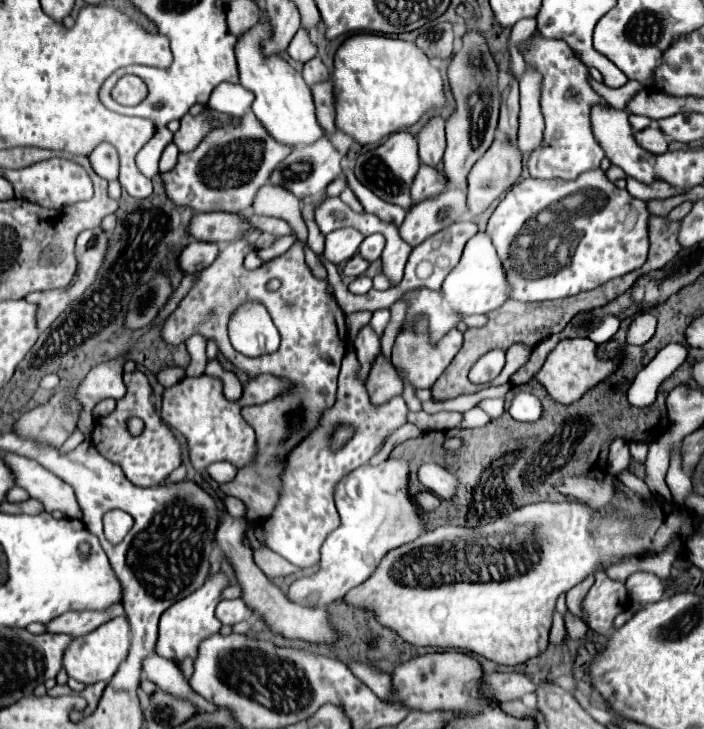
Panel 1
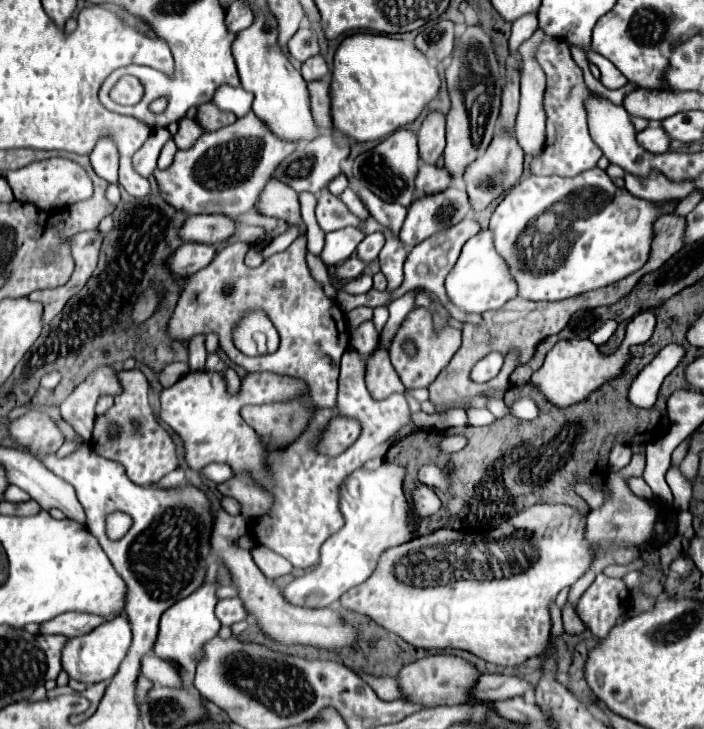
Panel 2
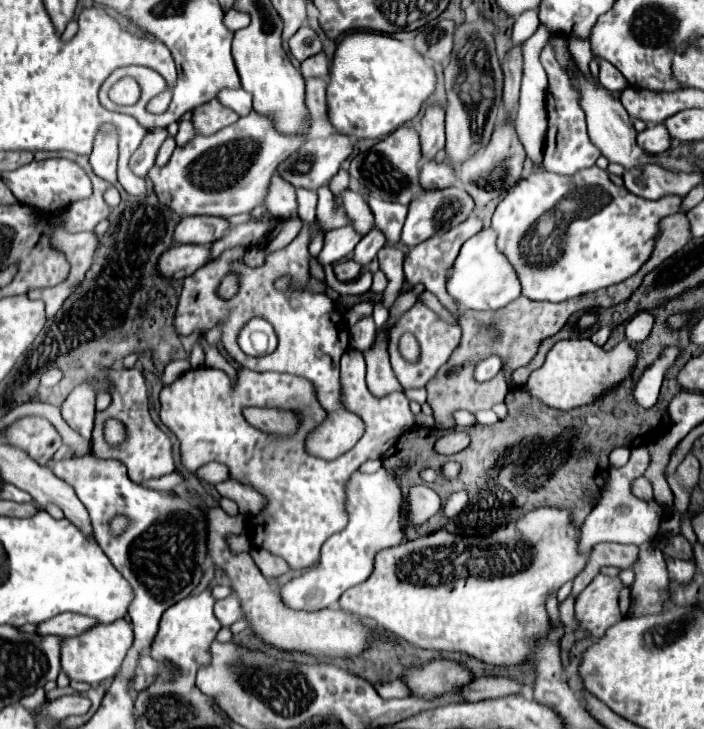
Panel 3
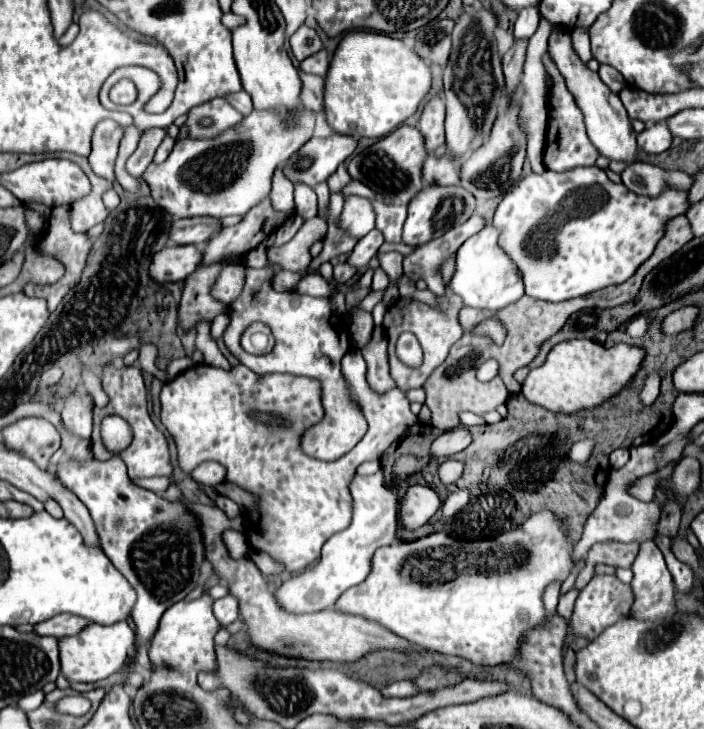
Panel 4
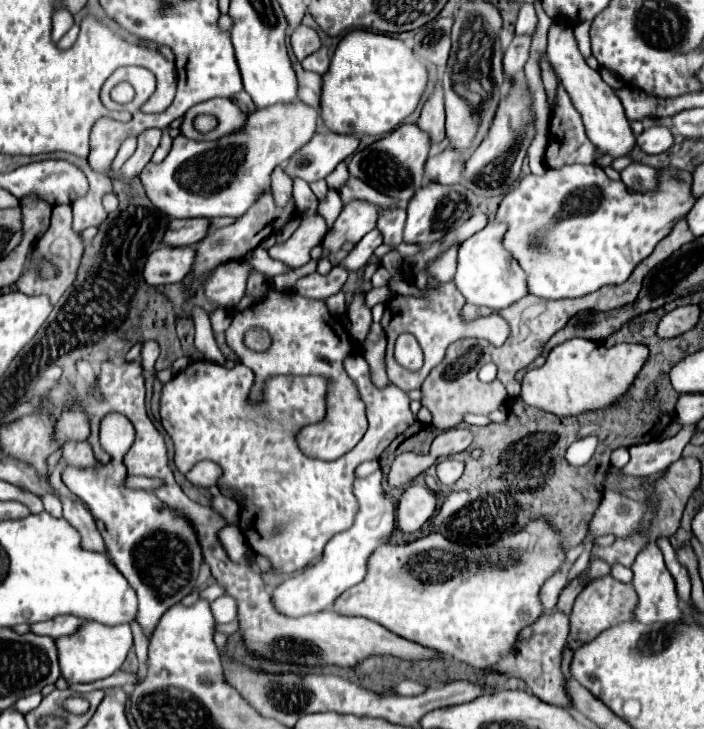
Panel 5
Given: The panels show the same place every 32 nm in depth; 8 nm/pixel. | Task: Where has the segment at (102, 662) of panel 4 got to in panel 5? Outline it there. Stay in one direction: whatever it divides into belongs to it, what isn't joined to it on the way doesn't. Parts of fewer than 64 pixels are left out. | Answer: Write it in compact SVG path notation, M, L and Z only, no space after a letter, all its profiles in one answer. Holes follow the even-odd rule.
M84 620L84 624L80 624L80 628L72 636L58 638L56 648L58 648L60 670L68 684L96 682L96 680L108 678L120 670L122 662L128 656L128 650L132 648L132 630L128 624L106 626L106 624L100 624L94 620Z

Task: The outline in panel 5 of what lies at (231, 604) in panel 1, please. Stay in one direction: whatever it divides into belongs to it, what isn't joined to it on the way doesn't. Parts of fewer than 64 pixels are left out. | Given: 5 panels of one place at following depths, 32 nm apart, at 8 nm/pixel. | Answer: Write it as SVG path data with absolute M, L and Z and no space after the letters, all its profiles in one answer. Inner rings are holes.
M220 596L220 598L216 598L210 604L210 608L212 608L214 620L220 622L220 624L236 620L236 600L232 596Z

